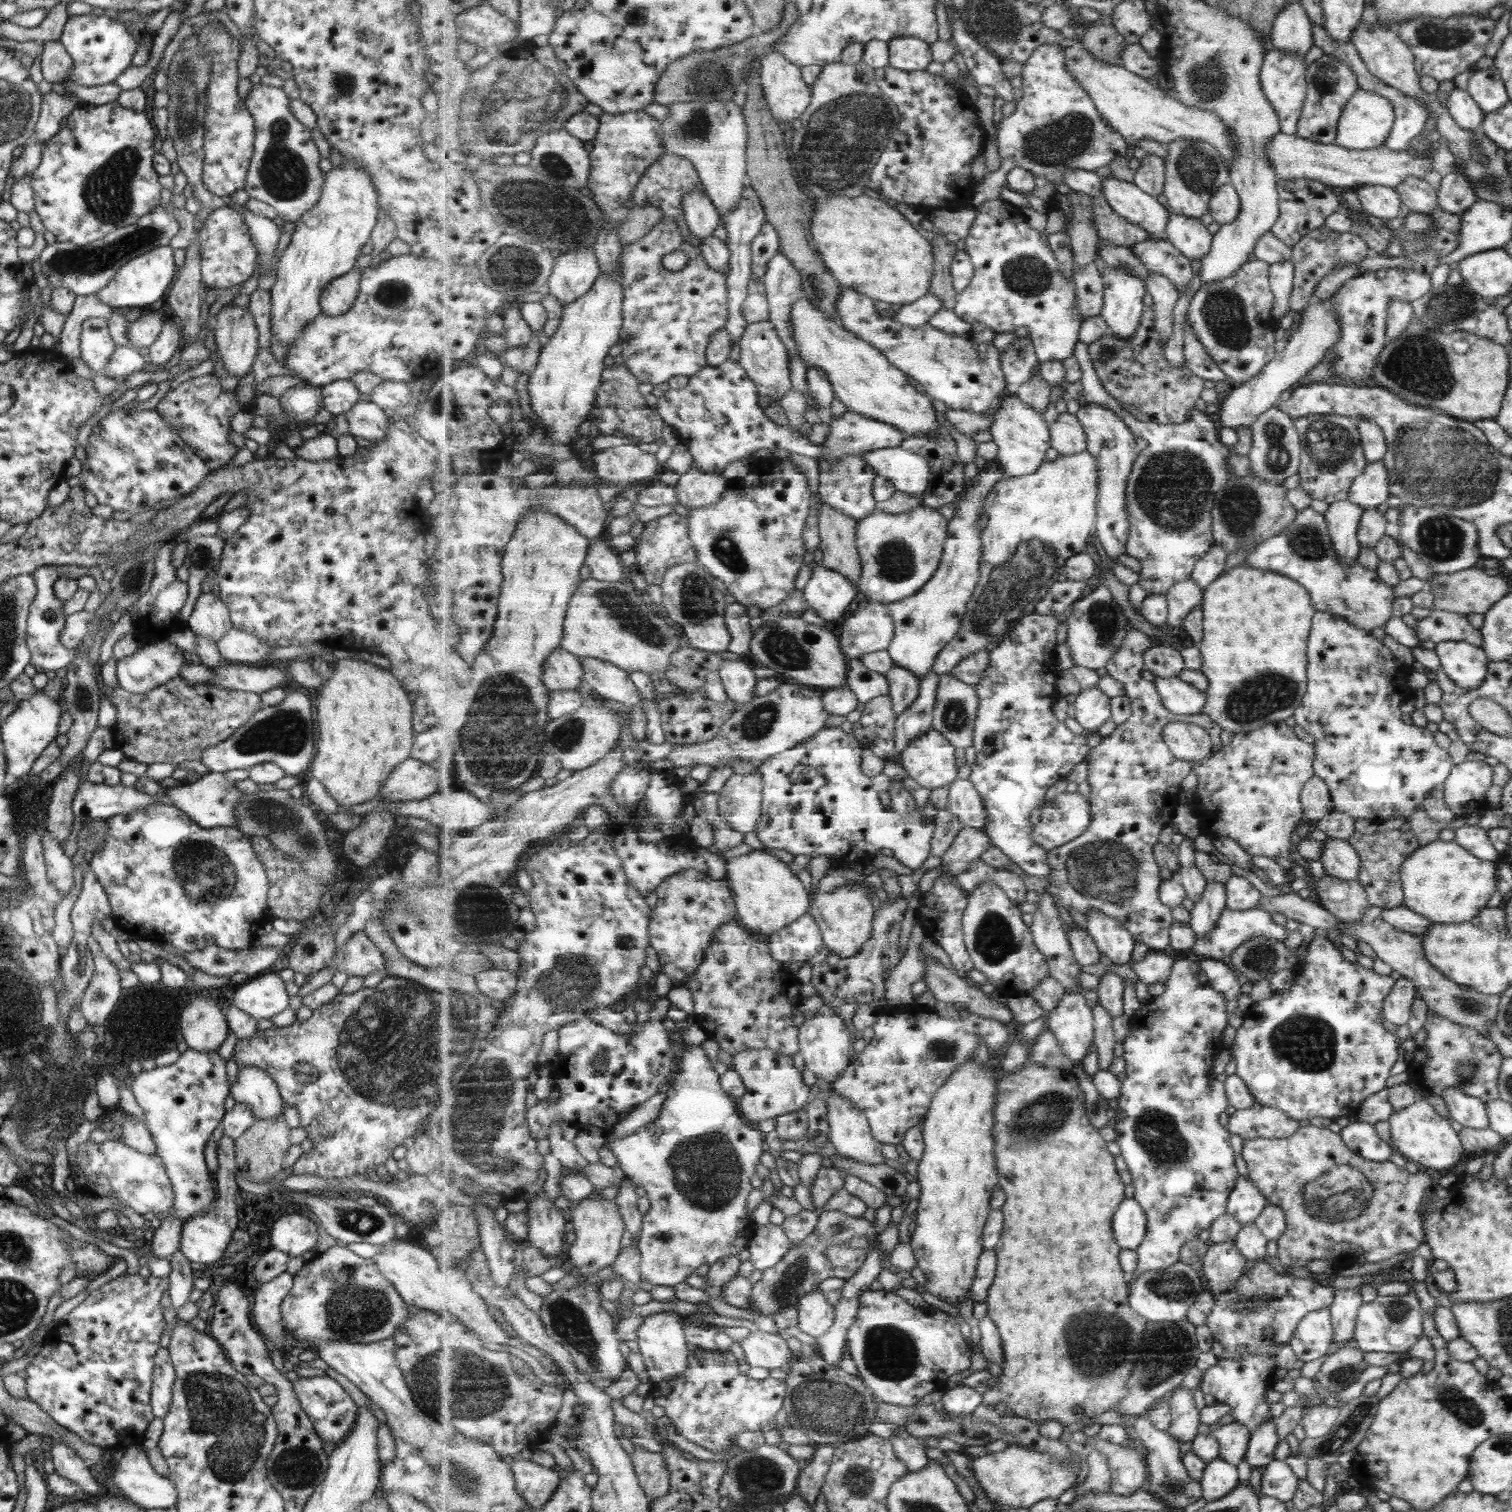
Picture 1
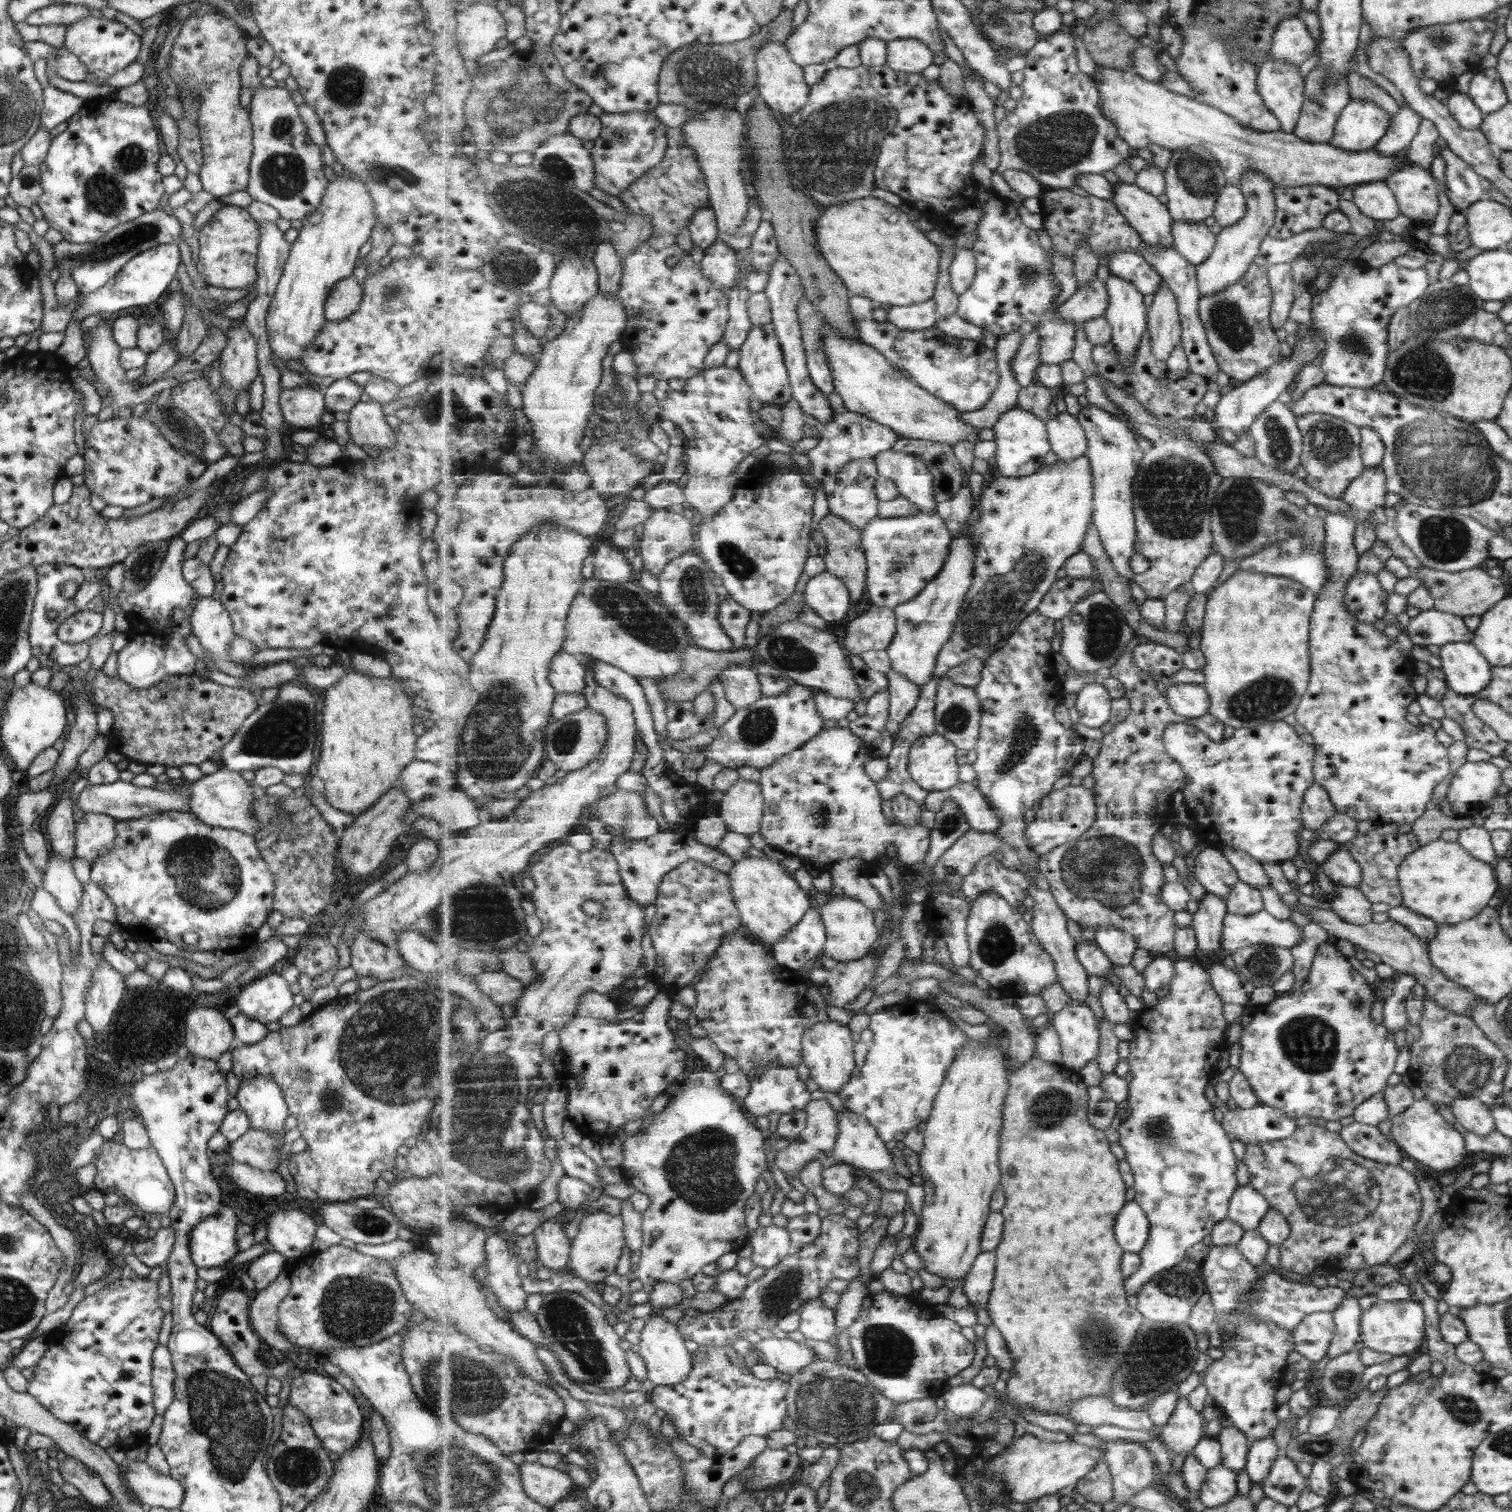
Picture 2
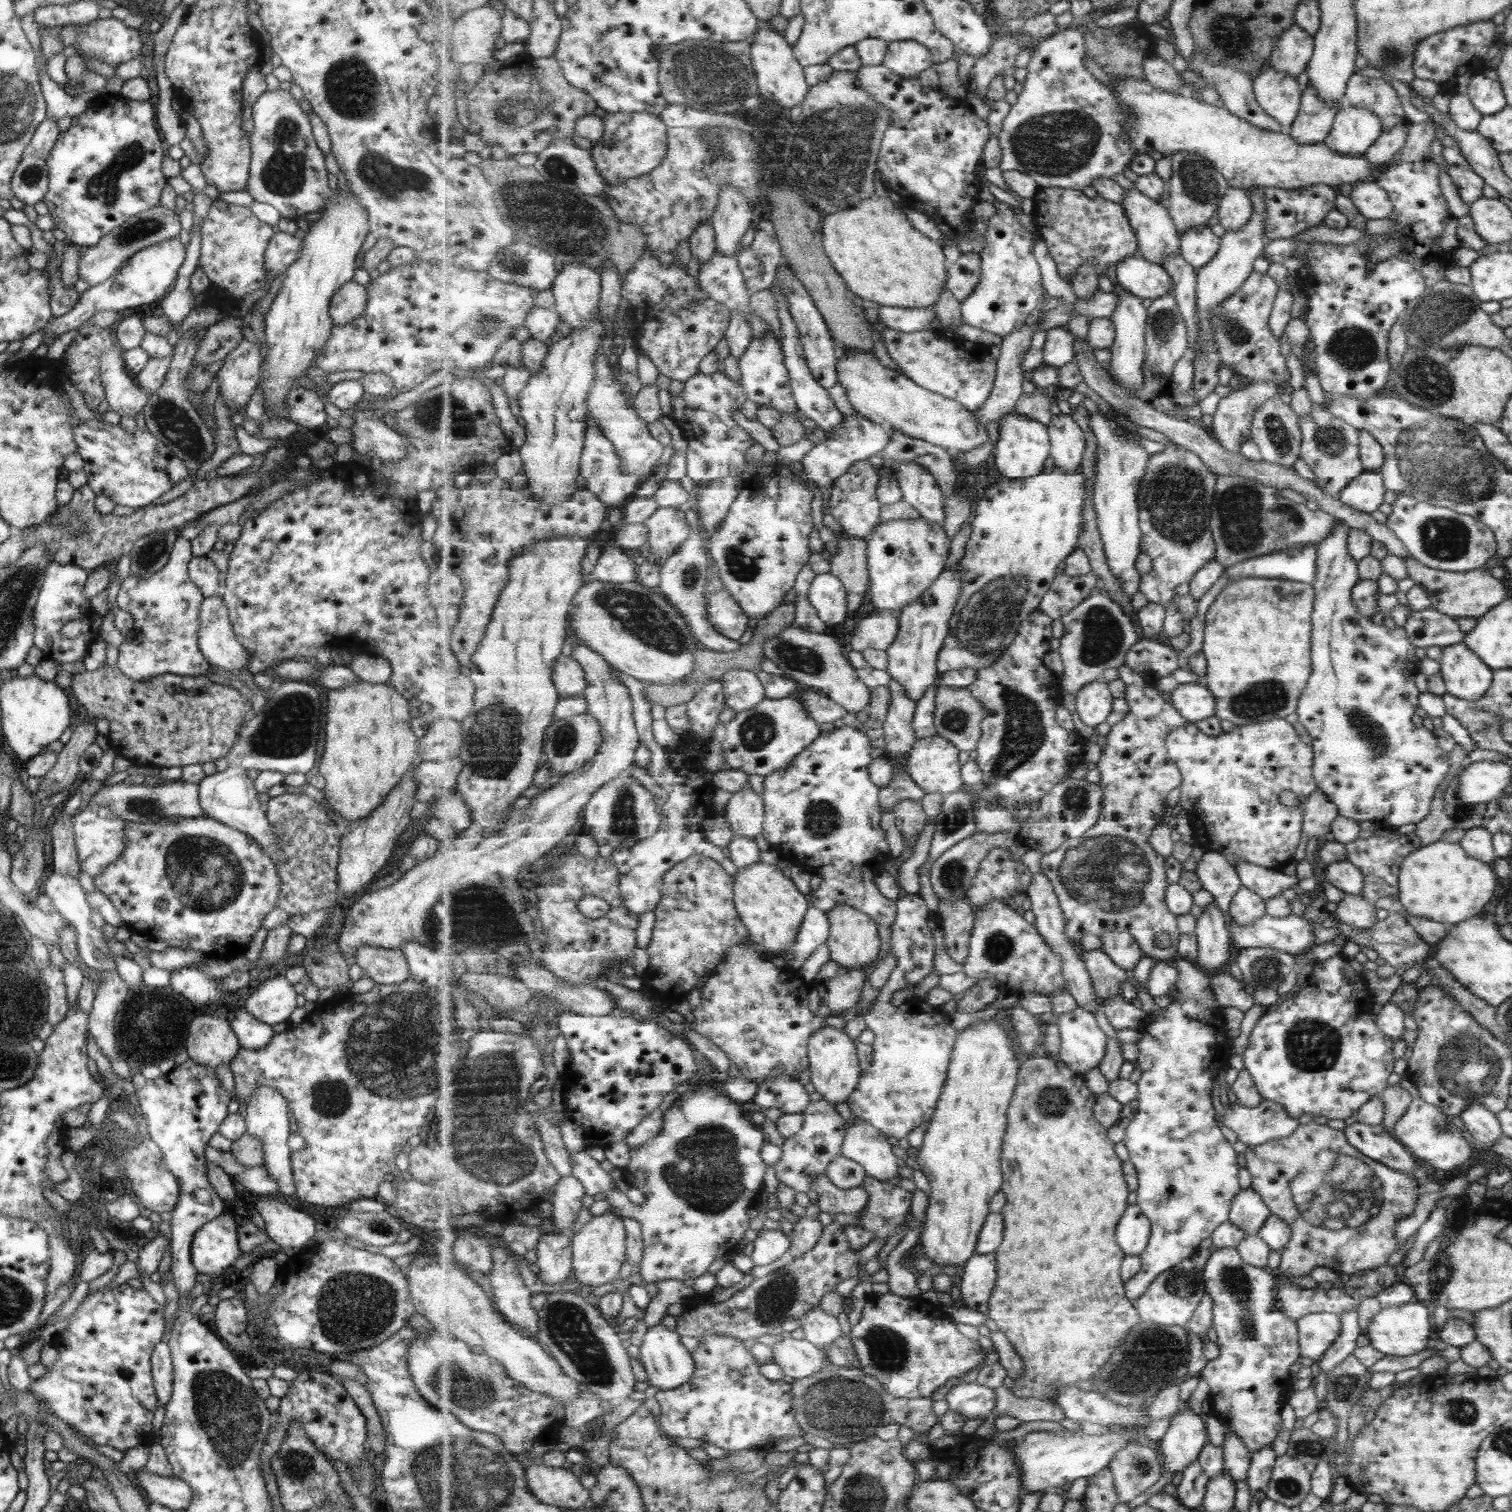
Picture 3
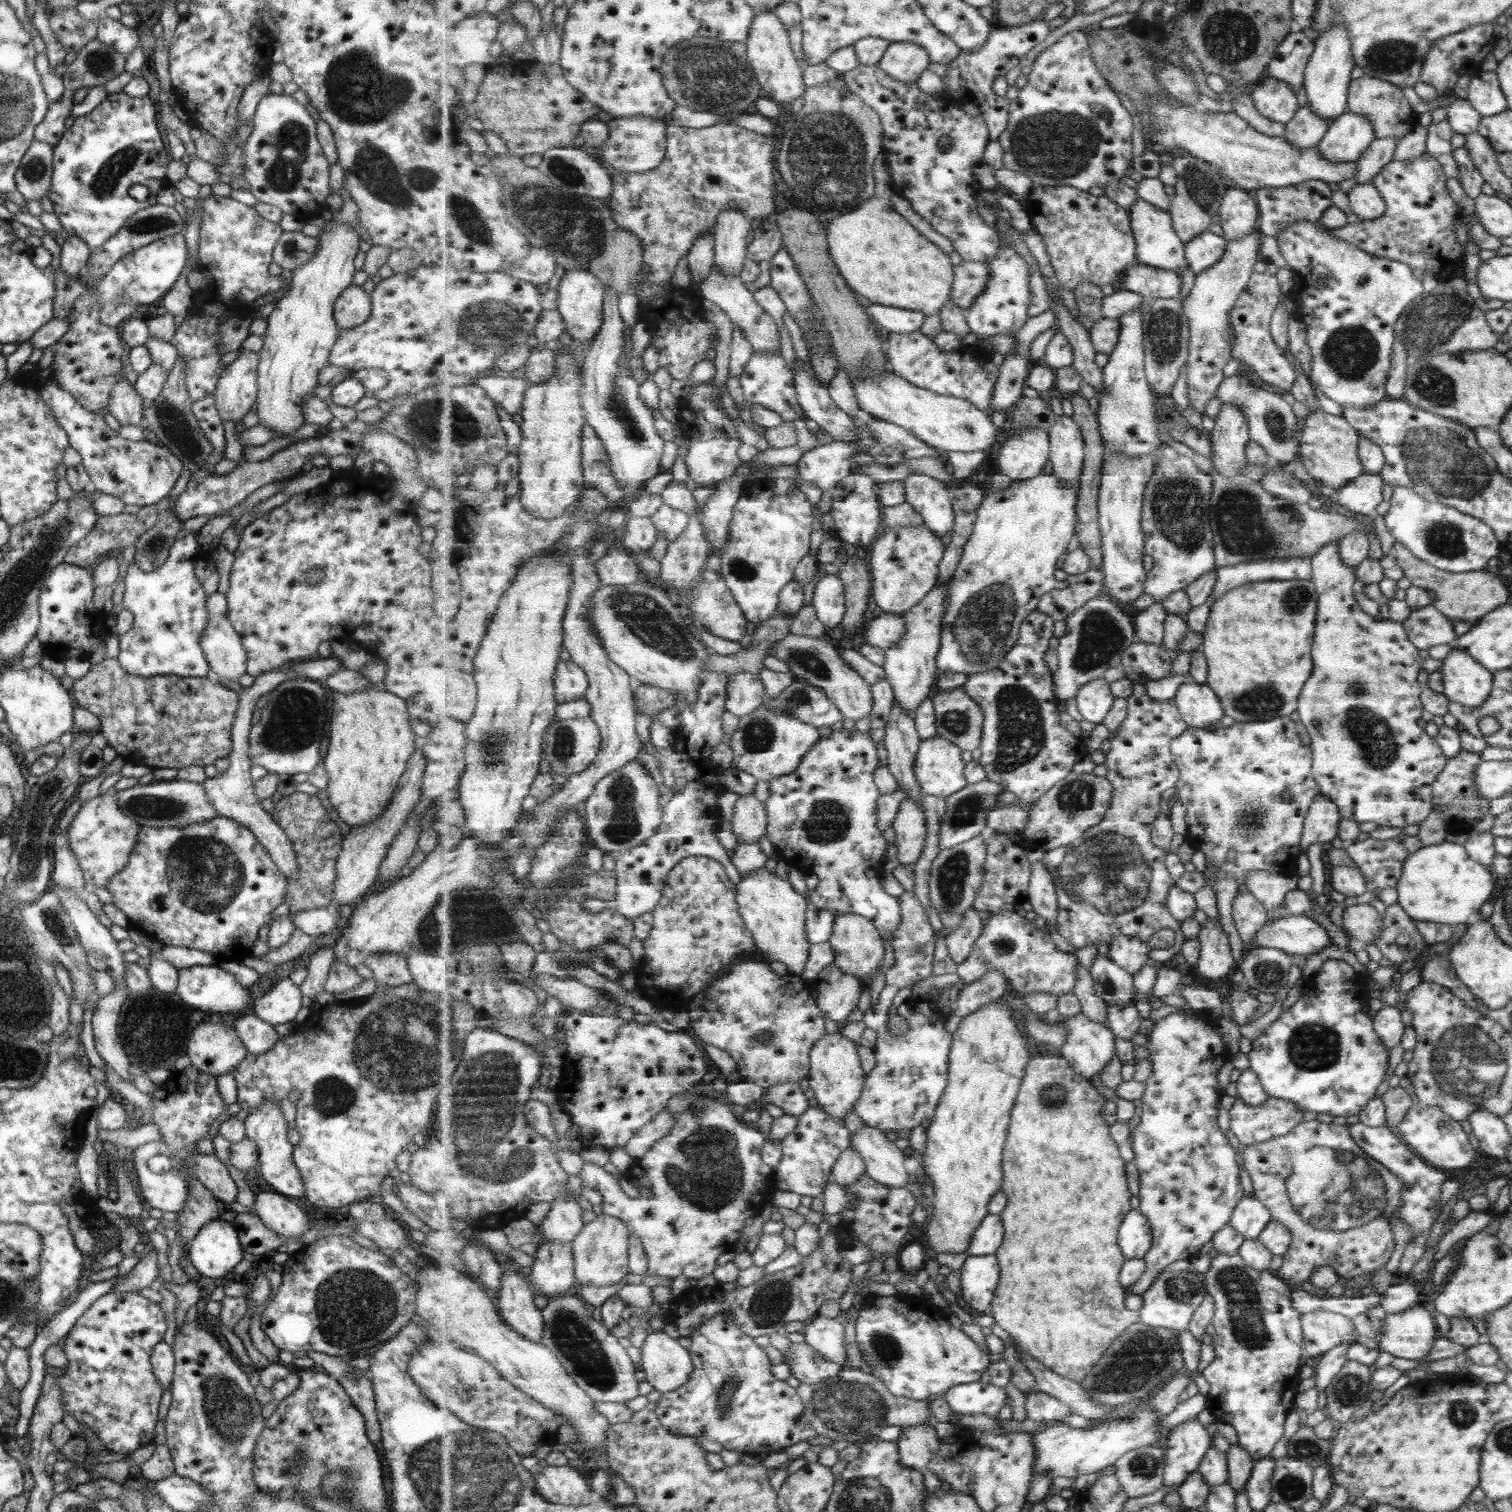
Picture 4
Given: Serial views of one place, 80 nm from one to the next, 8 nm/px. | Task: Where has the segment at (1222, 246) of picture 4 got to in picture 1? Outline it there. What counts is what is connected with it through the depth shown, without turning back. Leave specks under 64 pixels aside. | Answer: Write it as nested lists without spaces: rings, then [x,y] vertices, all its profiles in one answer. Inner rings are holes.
[[[1171,213],[1166,236],[1184,256],[1201,261],[1211,251],[1215,235],[1201,218]]]

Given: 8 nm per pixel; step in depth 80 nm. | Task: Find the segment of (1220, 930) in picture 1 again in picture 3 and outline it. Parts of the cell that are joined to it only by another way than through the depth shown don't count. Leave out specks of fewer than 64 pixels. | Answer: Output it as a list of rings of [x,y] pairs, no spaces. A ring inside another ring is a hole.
[[[1263,913],[1257,921],[1242,927],[1230,920],[1230,937],[1234,951],[1243,948],[1272,948],[1290,955],[1298,954],[1303,948],[1312,947],[1312,925],[1300,916],[1290,913],[1276,918]]]

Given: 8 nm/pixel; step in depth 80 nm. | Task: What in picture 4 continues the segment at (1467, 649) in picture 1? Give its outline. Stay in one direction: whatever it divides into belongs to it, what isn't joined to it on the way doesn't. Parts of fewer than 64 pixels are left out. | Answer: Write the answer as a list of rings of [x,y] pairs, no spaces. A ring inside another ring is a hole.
[[[1452,646],[1451,652],[1441,660],[1441,667],[1438,671],[1442,676],[1442,693],[1448,698],[1449,701],[1460,704],[1462,707],[1477,708],[1486,701],[1490,688],[1492,687],[1492,673],[1479,666],[1473,658],[1469,658],[1465,652],[1457,650]]]

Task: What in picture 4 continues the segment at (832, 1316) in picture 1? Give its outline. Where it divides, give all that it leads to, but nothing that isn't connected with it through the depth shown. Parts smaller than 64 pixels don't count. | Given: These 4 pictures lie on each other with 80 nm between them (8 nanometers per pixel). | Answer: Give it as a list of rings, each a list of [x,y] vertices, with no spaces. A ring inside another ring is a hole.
[[[817,1314],[804,1330],[805,1341],[827,1360],[845,1366],[845,1325],[835,1318]]]

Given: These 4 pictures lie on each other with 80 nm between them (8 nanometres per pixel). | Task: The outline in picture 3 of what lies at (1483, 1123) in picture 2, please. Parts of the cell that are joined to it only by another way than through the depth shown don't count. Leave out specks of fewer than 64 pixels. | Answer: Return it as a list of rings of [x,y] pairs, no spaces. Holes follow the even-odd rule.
[[[1473,1103],[1467,1108],[1463,1108],[1459,1114],[1459,1119],[1471,1135],[1476,1149],[1491,1150],[1491,1146],[1503,1138],[1499,1121],[1481,1104]]]

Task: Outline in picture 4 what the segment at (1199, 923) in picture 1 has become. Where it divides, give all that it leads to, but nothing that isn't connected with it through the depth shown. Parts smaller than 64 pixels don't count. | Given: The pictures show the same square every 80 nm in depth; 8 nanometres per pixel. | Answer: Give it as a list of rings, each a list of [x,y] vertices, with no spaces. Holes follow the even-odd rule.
[[[1207,918],[1198,934],[1201,952],[1199,962],[1195,966],[1195,973],[1208,980],[1229,979],[1234,964],[1231,958],[1229,936],[1223,930],[1219,919]]]

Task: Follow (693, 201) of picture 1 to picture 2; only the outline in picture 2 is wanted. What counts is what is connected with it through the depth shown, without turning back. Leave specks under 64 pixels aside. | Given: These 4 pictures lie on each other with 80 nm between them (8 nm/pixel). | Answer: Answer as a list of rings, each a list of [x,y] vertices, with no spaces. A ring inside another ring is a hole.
[[[701,207],[690,218],[688,230],[691,234],[692,244],[707,252],[709,246],[713,246],[719,238],[716,214],[709,207]]]

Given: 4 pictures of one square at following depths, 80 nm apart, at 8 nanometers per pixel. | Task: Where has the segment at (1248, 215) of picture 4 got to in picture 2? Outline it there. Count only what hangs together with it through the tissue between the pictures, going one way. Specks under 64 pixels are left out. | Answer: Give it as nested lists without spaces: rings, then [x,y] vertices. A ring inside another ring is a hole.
[[[1227,185],[1220,192],[1214,210],[1215,222],[1222,227],[1234,225],[1246,213],[1246,199],[1242,190],[1233,185]]]

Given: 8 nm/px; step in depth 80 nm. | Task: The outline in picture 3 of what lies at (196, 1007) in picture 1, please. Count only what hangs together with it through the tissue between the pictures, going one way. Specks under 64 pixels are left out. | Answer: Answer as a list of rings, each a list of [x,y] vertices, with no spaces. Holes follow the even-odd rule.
[[[215,1014],[193,1016],[185,1043],[191,1062],[211,1070],[230,1064],[240,1047],[230,1024]]]

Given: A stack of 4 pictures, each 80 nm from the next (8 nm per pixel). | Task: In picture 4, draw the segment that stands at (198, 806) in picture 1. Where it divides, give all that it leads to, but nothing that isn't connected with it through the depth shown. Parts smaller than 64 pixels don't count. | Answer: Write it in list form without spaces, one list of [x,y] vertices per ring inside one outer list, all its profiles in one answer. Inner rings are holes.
[[[281,666],[277,670],[263,672],[254,676],[254,680],[249,687],[242,687],[238,695],[238,707],[235,711],[231,732],[231,750],[226,756],[229,766],[225,771],[217,776],[206,778],[201,786],[204,788],[206,799],[211,806],[214,806],[219,817],[230,818],[237,824],[244,826],[254,837],[255,840],[264,848],[270,856],[272,863],[278,868],[279,872],[285,876],[286,881],[297,882],[297,868],[294,863],[294,852],[291,848],[289,839],[284,832],[273,822],[271,815],[260,805],[260,800],[254,791],[254,780],[249,776],[250,762],[247,758],[247,734],[251,730],[251,713],[255,708],[255,702],[262,694],[271,692],[280,682],[291,677],[289,674],[290,666]]]

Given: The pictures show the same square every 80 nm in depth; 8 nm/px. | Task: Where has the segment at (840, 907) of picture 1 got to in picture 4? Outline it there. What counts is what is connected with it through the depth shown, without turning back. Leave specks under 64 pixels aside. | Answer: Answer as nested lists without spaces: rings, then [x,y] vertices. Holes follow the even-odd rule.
[[[847,913],[836,916],[834,931],[828,940],[835,951],[835,964],[847,974],[858,976],[866,984],[876,975],[885,958],[885,946],[883,946],[882,934],[871,919],[860,914]]]

